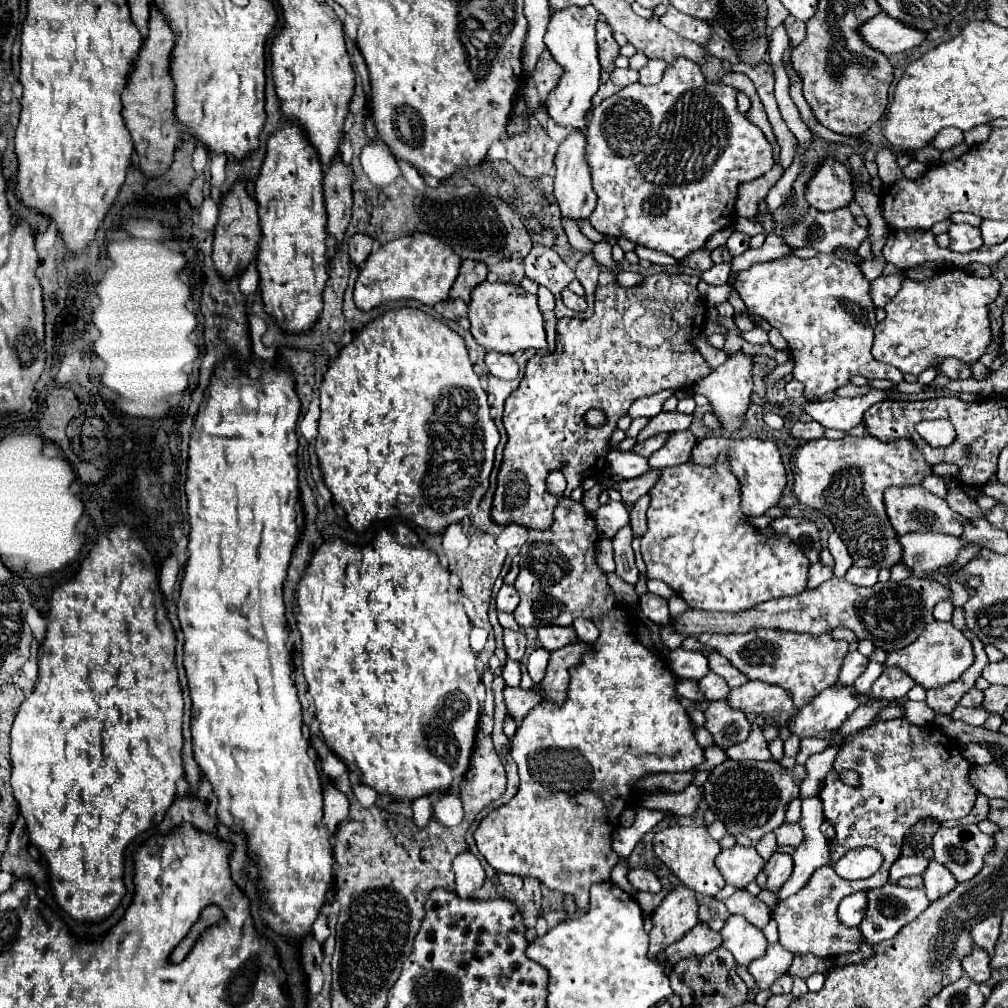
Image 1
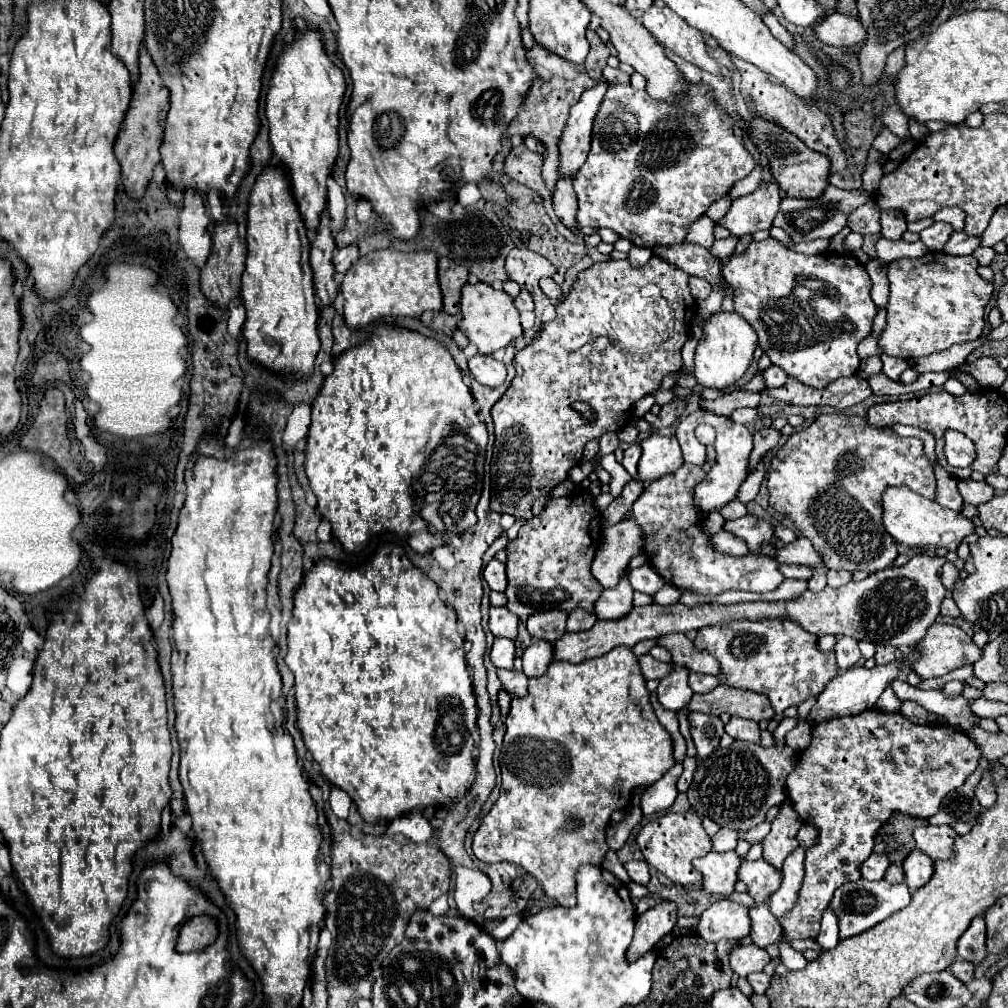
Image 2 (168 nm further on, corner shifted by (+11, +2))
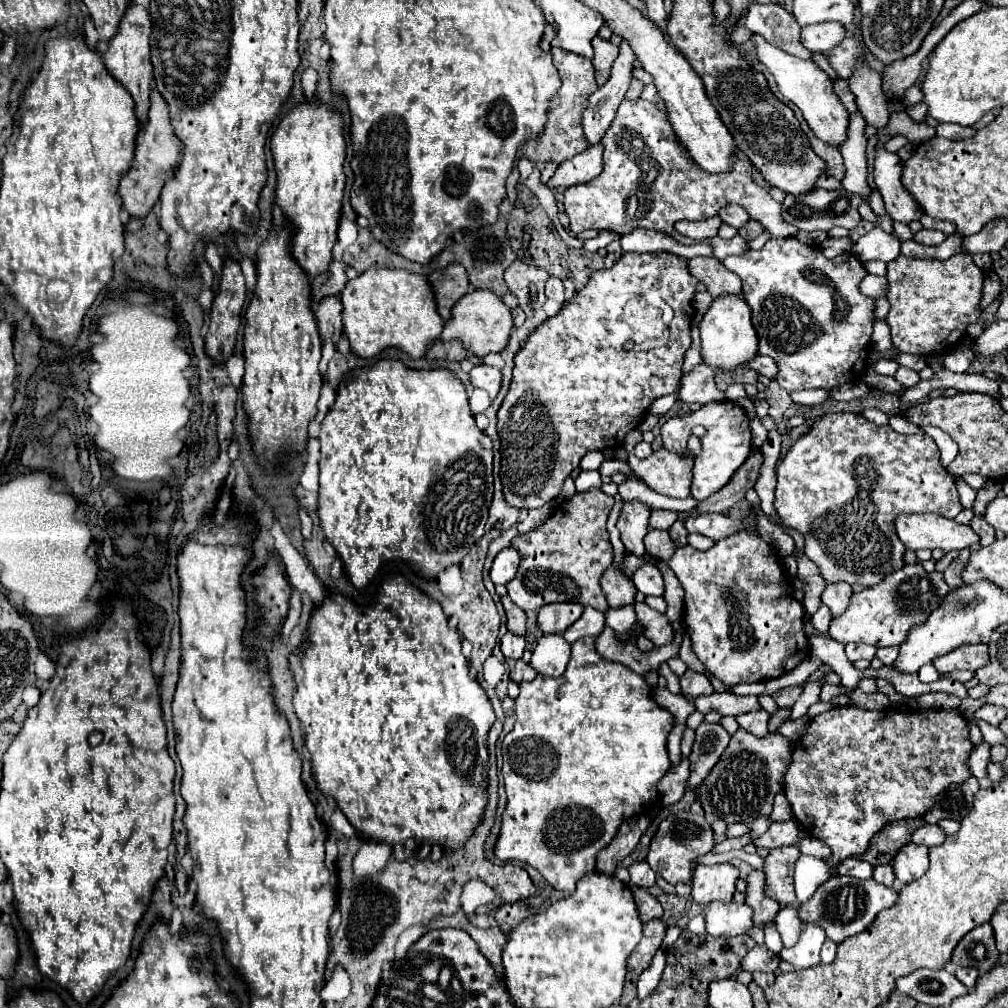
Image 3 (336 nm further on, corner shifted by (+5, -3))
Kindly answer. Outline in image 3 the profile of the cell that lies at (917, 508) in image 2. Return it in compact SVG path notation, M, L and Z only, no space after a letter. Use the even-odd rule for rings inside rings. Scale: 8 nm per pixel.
M901 514L895 518L895 530L909 550L941 548L943 552L949 552L963 550L979 542L979 536L971 526L957 524L941 514Z

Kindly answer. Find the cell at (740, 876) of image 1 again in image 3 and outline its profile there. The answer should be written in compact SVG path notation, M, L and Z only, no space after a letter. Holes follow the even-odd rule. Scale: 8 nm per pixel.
M729 862L713 864L713 866L699 864L695 866L693 872L691 896L699 904L711 904L715 900L729 902L733 900L737 878L739 878L739 870Z

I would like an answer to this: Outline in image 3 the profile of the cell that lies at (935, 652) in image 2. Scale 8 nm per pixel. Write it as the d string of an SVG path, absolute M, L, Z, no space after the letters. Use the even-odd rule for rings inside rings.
M963 644L957 650L951 650L949 654L937 658L933 666L947 674L953 670L979 670L989 664L989 650L987 644Z

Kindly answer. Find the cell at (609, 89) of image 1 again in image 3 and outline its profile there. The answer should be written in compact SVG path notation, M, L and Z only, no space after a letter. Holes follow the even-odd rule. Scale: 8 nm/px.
M551 48L551 54L553 54L553 64L561 74L563 86L549 102L549 116L547 116L547 124L545 124L545 130L541 132L541 136L523 142L521 150L519 150L521 156L527 156L531 162L537 162L537 164L543 164L547 160L561 164L587 148L585 136L581 130L581 114L583 114L585 106L589 104L587 102L589 94L593 94L597 90L591 60L579 58L573 52L565 52L565 50L557 50L557 48Z

